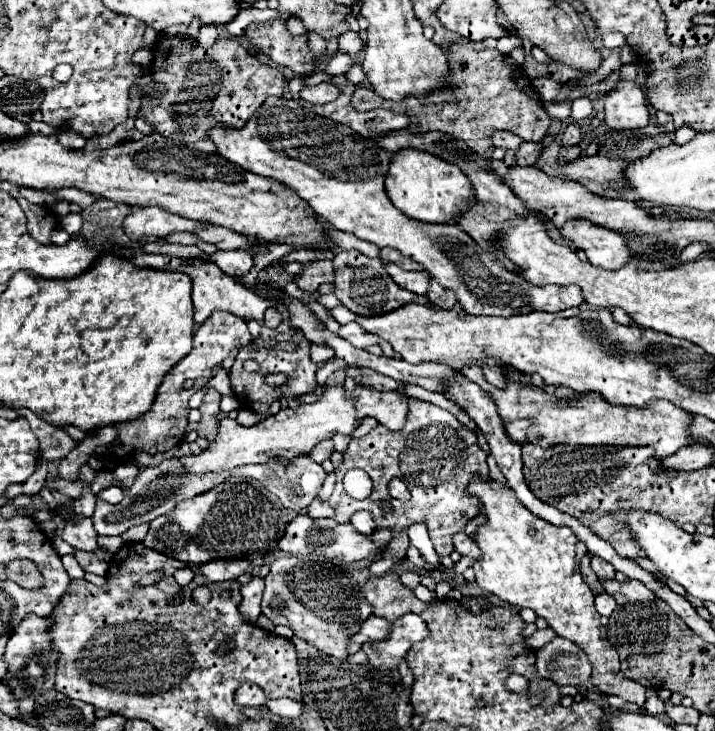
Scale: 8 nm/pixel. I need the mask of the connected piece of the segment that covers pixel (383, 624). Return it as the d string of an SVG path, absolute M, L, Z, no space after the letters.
M371 614L371 616L363 622L359 634L355 634L355 636L351 638L351 644L355 646L355 652L359 652L359 648L361 648L365 642L379 642L379 640L389 638L391 626L393 626L393 624L391 624L389 620Z

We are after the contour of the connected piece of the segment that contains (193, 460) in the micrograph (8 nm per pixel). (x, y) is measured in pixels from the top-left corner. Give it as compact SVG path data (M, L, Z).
M355 384L355 390L347 394L343 386L325 388L323 396L317 402L301 402L297 408L283 408L279 414L269 416L263 422L249 428L241 426L237 420L225 418L219 424L215 440L201 454L189 454L179 460L181 466L185 464L185 470L201 476L207 472L219 474L245 464L265 464L273 458L295 458L299 454L309 454L315 448L315 444L331 438L337 432L351 436L353 430L369 416L383 424L387 430L401 430L407 412L407 396L399 390L375 390Z

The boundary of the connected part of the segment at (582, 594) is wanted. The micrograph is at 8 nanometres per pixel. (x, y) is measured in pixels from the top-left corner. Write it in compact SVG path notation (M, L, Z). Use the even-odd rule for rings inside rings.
M473 478L469 492L481 500L483 514L487 516L487 524L473 536L483 552L481 560L473 564L477 586L485 590L485 594L493 594L511 606L531 608L539 618L547 620L557 636L575 642L593 666L591 682L599 692L621 696L625 702L643 706L647 688L621 674L619 656L607 648L607 634L599 622L601 616L595 610L593 592L579 574L579 562L587 554L587 546L581 544L573 530L553 526L531 514L511 488L495 480L485 482Z

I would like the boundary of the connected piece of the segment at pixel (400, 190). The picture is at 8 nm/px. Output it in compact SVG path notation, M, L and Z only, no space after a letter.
M403 148L393 154L391 168L385 178L385 190L393 206L403 214L433 224L455 222L455 208L465 208L469 198L473 198L473 186L457 166L437 158L435 154L425 154L413 148Z

